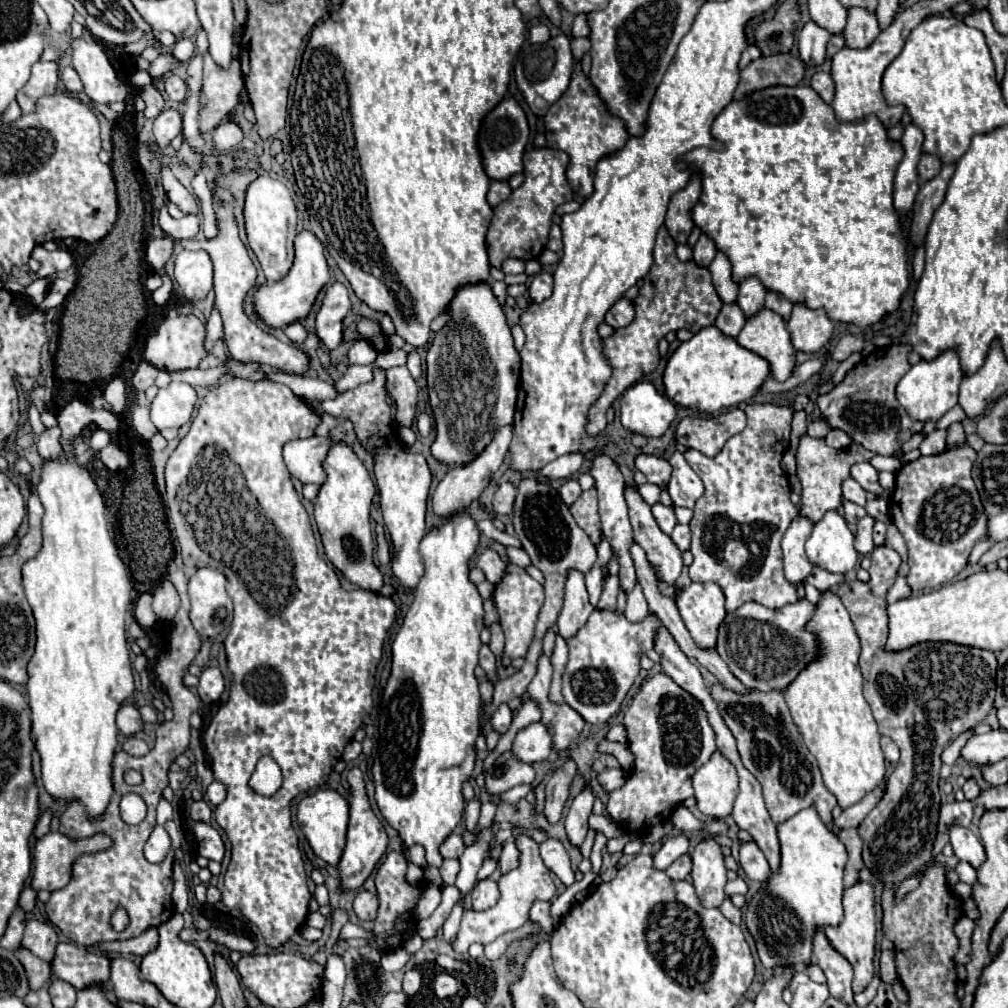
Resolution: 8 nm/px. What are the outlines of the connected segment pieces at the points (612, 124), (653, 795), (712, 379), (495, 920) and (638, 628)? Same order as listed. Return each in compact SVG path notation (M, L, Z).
M585 37L573 39L571 41L573 55L575 55L575 71L571 85L567 93L549 107L549 113L545 115L545 137L547 137L547 147L551 149L561 149L569 155L569 167L567 167L567 179L573 191L581 197L589 197L593 193L593 179L595 179L595 167L597 163L611 155L617 153L619 149L625 147L625 141L629 139L627 129L619 117L609 115L605 109L603 101L597 97L595 87L591 81L581 73L581 55L589 51L591 43Z
M657 673L641 687L625 711L623 725L627 729L627 745L635 755L635 765L625 785L609 795L607 813L619 827L639 835L667 821L677 805L693 797L691 777L711 759L717 747L701 705L665 673Z
M713 325L701 329L673 351L663 371L663 385L667 399L681 407L695 407L701 413L713 415L751 399L767 377L769 363L765 359L743 349L735 339L725 337Z
M519 835L517 837L517 847L521 851L521 865L517 869L513 869L511 873L503 875L499 879L499 891L501 891L501 897L497 901L497 905L493 909L487 909L487 911L473 911L473 909L467 909L463 913L463 919L461 919L461 927L457 931L457 937L455 941L451 943L453 951L459 953L459 955L467 955L467 949L471 943L481 943L481 945L487 945L487 943L493 943L499 935L507 933L507 931L513 931L513 929L519 929L521 925L527 923L527 913L533 905L533 901L537 899L543 899L543 901L549 901L553 895L555 895L555 885L553 885L553 879L549 875L549 869L545 867L545 863L541 861L541 855L539 855L539 845L527 837L527 835Z
M595 609L583 629L567 641L569 663L563 677L565 703L593 725L605 723L615 715L641 669L641 653L653 649L653 633L659 623L659 617L653 613L647 615L643 623L633 625L623 615Z

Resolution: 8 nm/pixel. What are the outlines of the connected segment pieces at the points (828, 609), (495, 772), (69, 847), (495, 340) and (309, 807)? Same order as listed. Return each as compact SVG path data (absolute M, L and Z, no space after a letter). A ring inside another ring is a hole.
M823 593L817 613L809 621L809 631L817 633L821 655L799 673L793 685L789 685L785 701L809 753L819 763L825 787L837 797L839 807L847 809L859 803L885 779L885 757L879 747L881 735L869 703L863 697L859 637L847 609L835 593Z
M507 751L499 755L493 767L485 773L485 791L489 795L501 795L503 791L515 785L533 783L533 779L535 779L533 767L525 765L511 751Z
M59 831L57 833L47 833L45 837L41 837L37 843L35 843L35 849L33 849L33 879L31 879L31 887L35 891L57 891L57 889L63 889L69 879L71 879L71 867L73 867L73 861L81 855L81 853L95 853L95 851L101 851L101 849L107 849L111 845L111 839L103 833L95 835L95 837L89 837L89 839L67 839L65 835L61 835Z
M487 281L467 283L455 291L449 307L445 309L451 315L449 323L435 335L427 351L427 383L433 415L437 421L437 439L431 445L431 453L437 461L447 465L461 465L475 457L489 445L493 433L501 425L511 425L517 405L517 385L519 385L519 365L521 357L513 345L511 329L507 325L503 307L493 295L493 289Z
M317 789L313 795L307 795L297 809L297 823L303 835L307 837L313 853L333 867L339 865L339 859L343 855L347 819L349 819L349 803L333 789Z

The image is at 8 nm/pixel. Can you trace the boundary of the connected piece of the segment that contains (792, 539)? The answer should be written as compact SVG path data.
M797 515L781 541L785 579L793 585L799 585L801 581L805 581L813 571L813 565L809 565L809 559L805 553L805 541L809 539L811 529L813 529L813 523L807 517Z

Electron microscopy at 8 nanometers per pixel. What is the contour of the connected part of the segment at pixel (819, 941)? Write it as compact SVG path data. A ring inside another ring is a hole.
M817 931L815 939L813 939L813 951L815 951L815 961L817 965L825 971L827 975L827 987L831 997L853 1005L853 991L851 991L851 979L853 979L853 969L851 965L845 961L845 957L841 957L827 941L827 937Z

